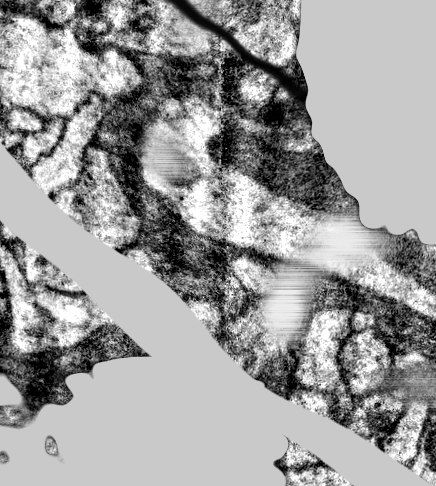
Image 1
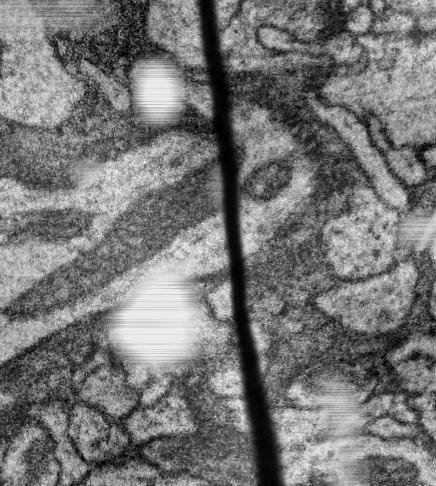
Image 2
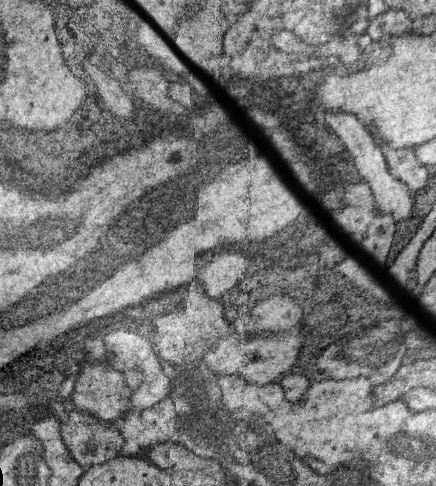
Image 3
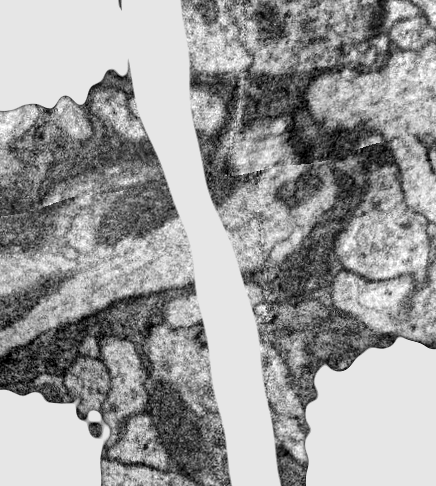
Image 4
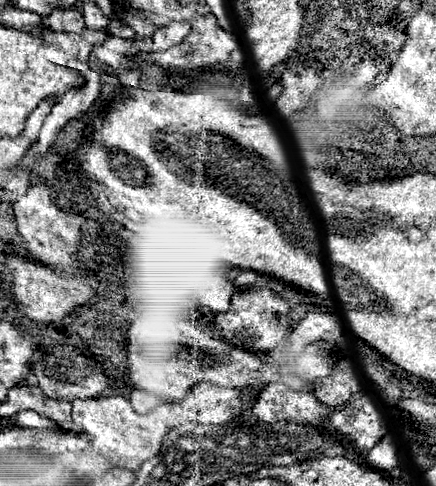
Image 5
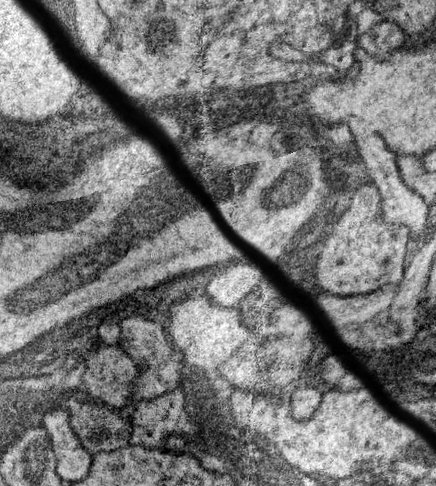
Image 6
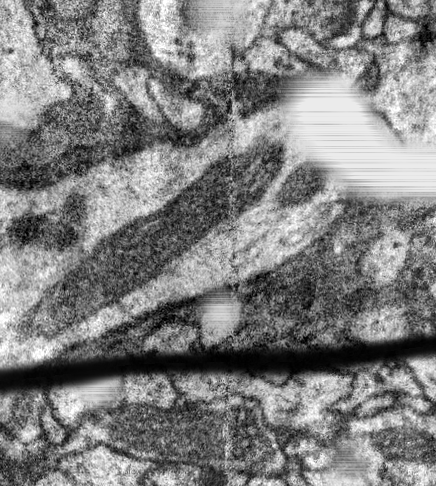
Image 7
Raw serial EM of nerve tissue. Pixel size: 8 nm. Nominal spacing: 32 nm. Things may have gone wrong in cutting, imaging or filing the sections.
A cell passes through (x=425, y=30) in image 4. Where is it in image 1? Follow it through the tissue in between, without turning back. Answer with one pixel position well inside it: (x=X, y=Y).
(x=53, y=7)

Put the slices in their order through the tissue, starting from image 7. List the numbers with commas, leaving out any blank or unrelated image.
7, 5, 2, 3, 6, 1, 4

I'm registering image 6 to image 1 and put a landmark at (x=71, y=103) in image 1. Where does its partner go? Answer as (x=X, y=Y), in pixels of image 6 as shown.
(x=388, y=137)

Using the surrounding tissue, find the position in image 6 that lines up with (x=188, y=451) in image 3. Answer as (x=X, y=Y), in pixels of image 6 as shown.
(x=195, y=466)

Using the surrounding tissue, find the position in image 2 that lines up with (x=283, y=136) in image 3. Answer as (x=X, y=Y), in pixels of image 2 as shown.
(x=275, y=131)

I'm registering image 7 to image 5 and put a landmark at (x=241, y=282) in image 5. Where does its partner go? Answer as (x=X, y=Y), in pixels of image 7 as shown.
(x=187, y=317)

